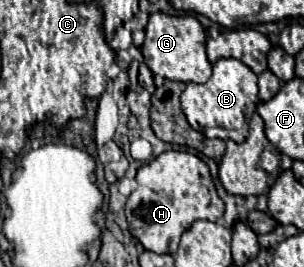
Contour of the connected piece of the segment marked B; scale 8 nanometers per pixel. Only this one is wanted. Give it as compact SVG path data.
M225 57L213 63L213 75L207 83L187 83L185 91L181 93L181 105L189 125L205 137L241 143L249 135L249 117L255 113L255 105L259 101L257 93L257 75L251 73L251 69L247 69L247 65L241 61Z

